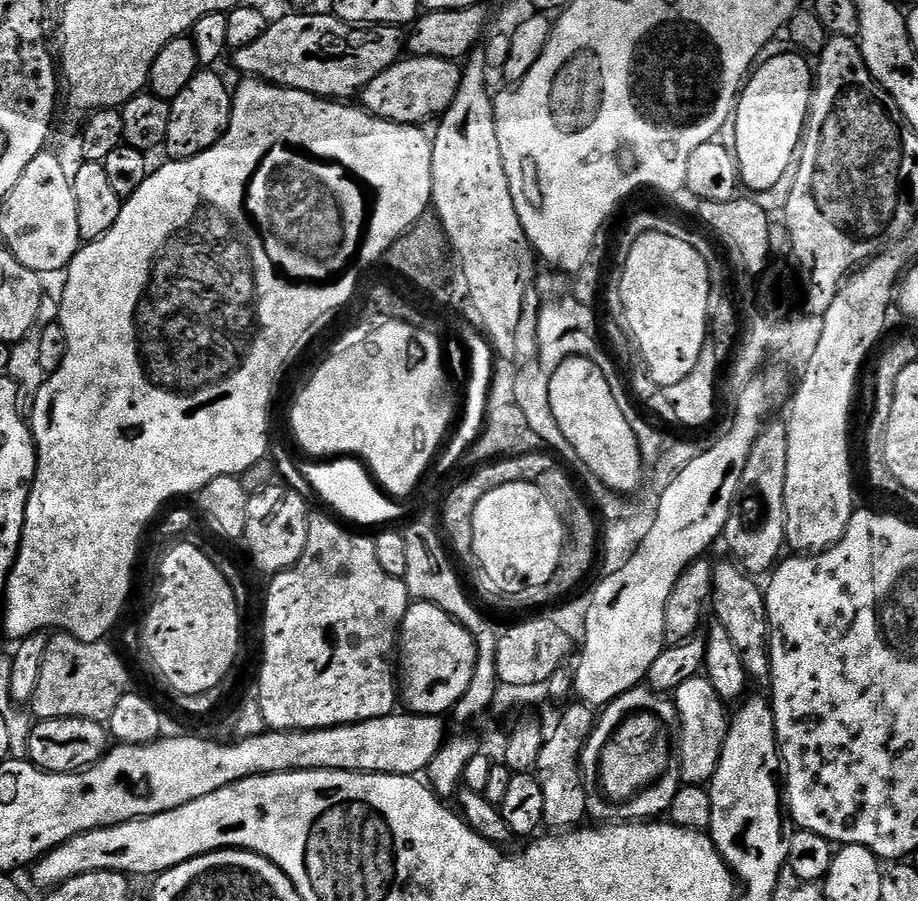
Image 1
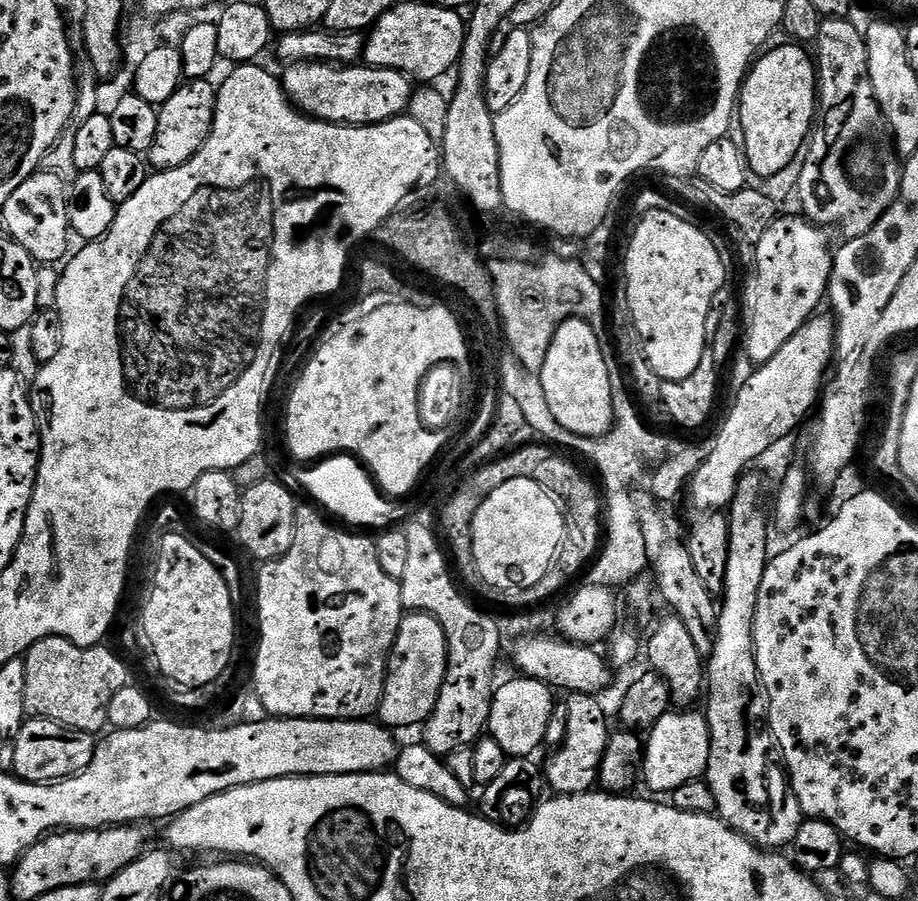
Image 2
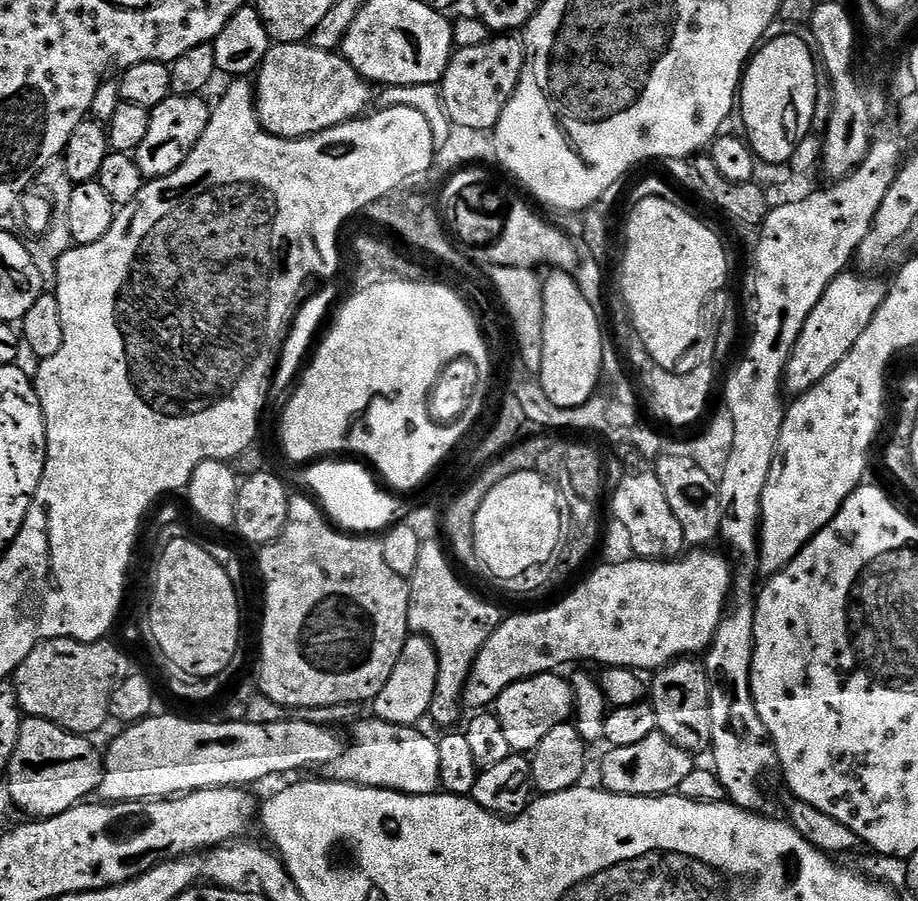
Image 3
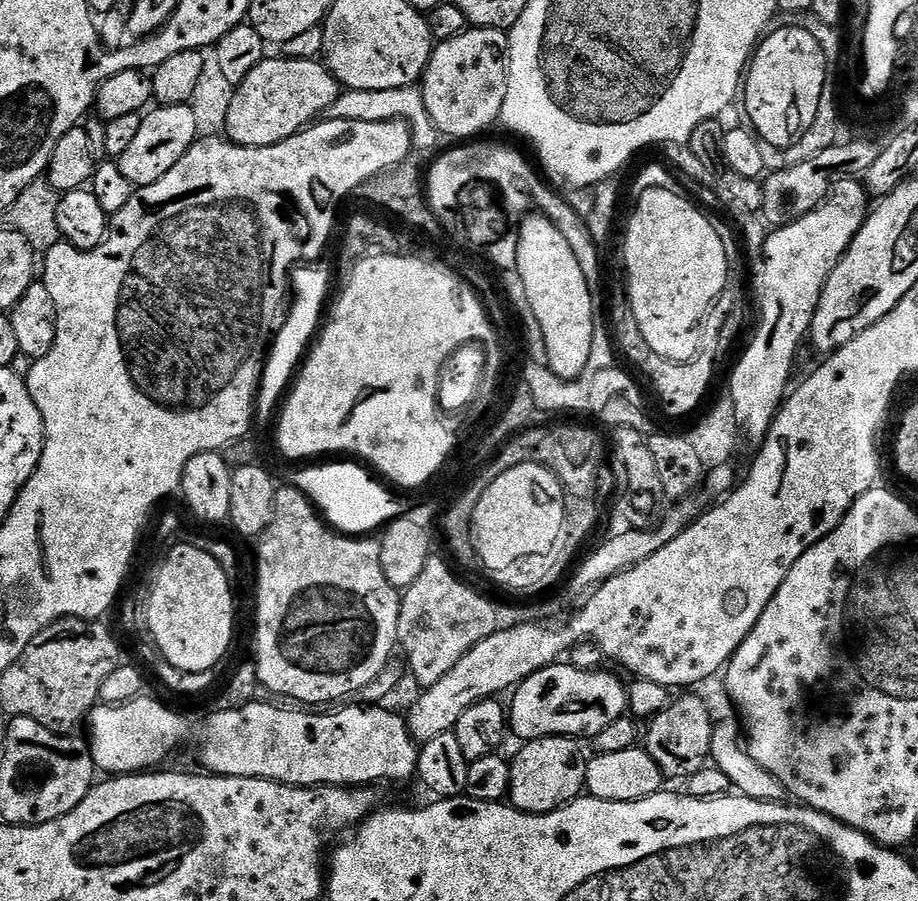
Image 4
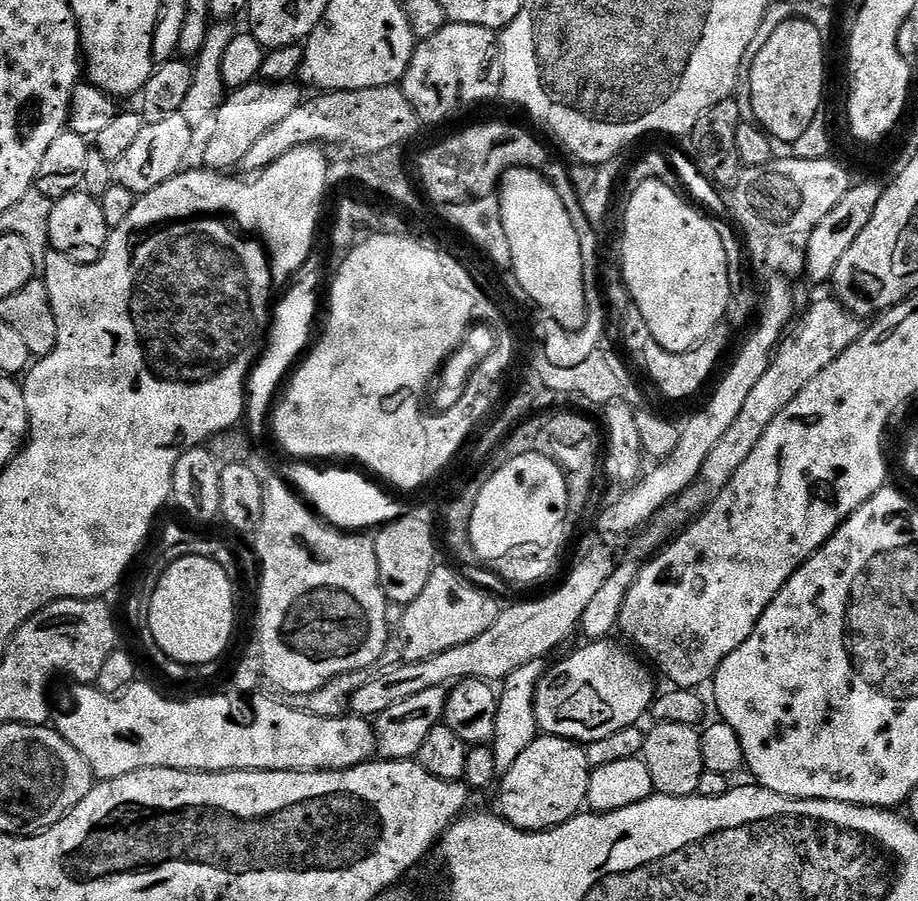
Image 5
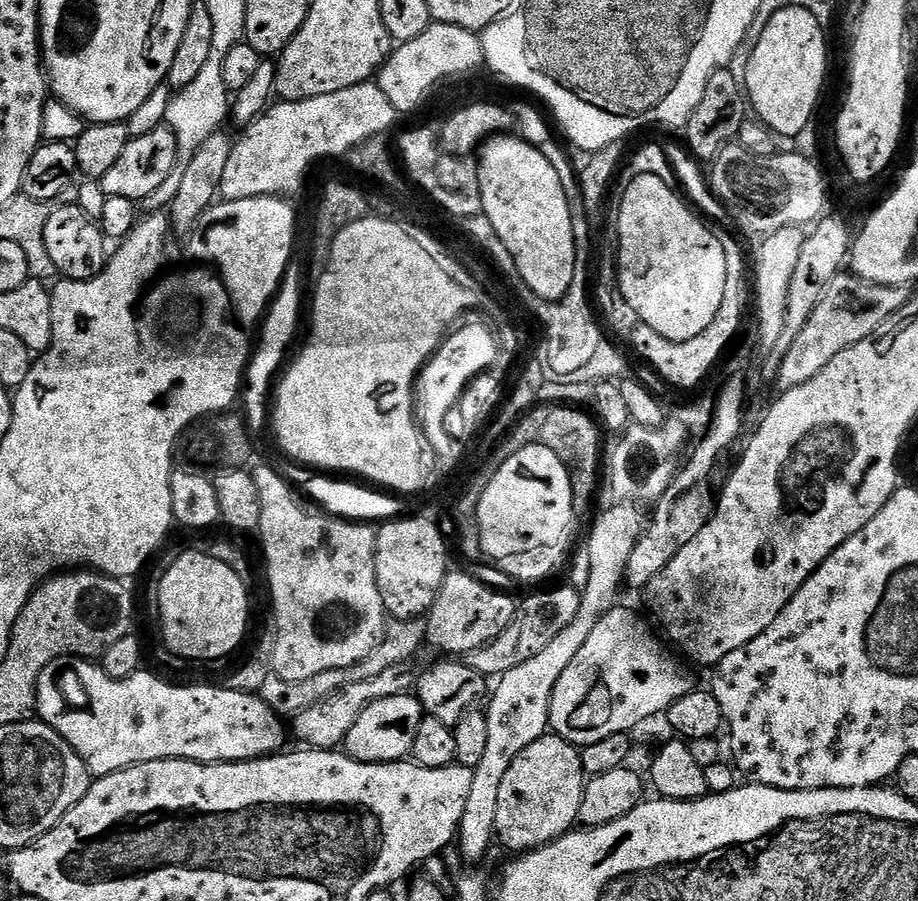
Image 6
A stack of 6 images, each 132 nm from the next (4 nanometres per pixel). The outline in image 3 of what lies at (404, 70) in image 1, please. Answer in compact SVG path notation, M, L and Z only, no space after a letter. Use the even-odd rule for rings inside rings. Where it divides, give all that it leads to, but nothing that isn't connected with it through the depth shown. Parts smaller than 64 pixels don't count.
M301 42L298 44L273 43L271 47L269 47L263 64L260 65L254 76L254 99L256 102L256 117L258 118L258 122L272 136L281 136L287 140L300 140L304 136L313 136L322 130L330 130L334 126L345 124L348 120L363 117L365 113L369 111L368 103L370 103L371 100L373 103L374 100L374 92L372 96L371 91L373 92L373 89L370 87L368 81L364 80L358 73L356 73L354 66L350 66L350 62L345 60L339 51L327 52L326 50L318 50L317 48L312 47L311 43L308 42Z

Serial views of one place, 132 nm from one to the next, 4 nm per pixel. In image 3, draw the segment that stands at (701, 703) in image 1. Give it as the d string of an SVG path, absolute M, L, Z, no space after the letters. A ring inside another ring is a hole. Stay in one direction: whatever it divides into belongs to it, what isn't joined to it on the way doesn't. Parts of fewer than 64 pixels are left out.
M658 731L650 734L650 738L642 738L642 742L634 746L613 748L605 753L600 764L599 783L603 791L619 796L666 796L675 793L694 767L693 753L674 746L674 742Z

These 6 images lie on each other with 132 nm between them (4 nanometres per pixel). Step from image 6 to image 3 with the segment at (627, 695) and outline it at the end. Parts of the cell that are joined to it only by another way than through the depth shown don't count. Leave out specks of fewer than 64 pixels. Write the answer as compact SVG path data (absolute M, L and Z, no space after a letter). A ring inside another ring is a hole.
M544 672L540 676L531 676L517 684L511 684L509 688L497 698L494 705L494 715L502 722L502 731L506 734L506 742L510 742L513 753L528 754L532 749L554 730L554 726L565 723L573 715L574 705L572 702L572 686L563 675Z

